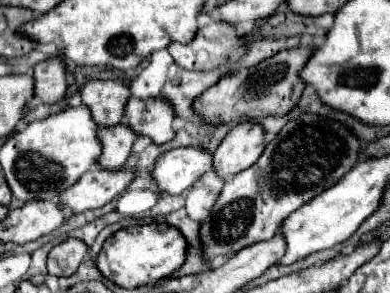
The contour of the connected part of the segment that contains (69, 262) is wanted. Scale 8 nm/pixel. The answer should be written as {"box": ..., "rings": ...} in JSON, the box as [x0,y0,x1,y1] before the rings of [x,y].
{"box":[48,238,86,276],"rings":[[[68,238],[52,248],[48,256],[48,274],[72,276],[86,254],[86,244],[76,238]]]}

